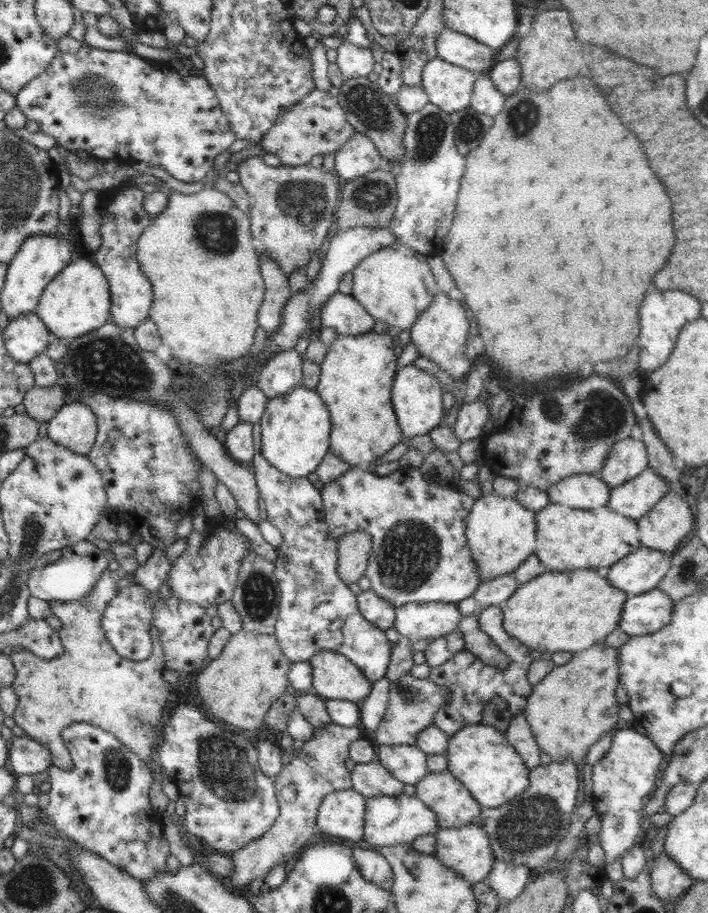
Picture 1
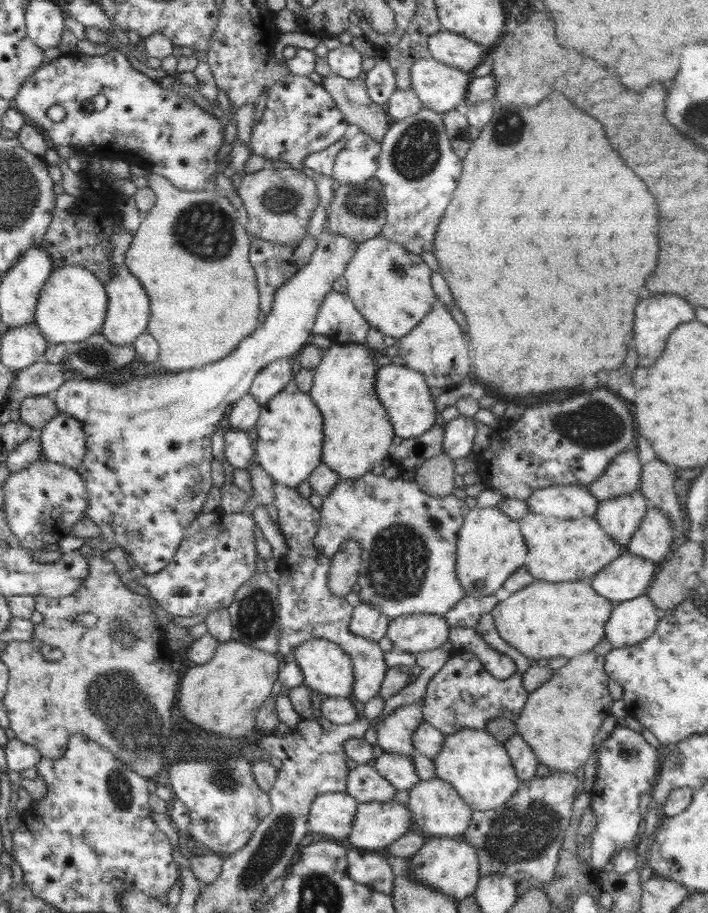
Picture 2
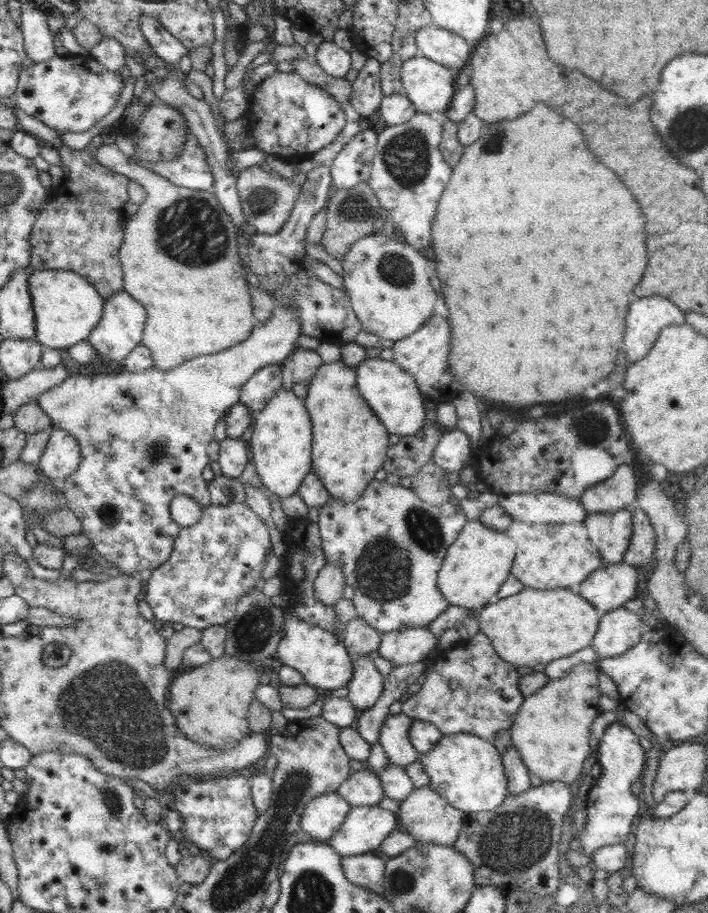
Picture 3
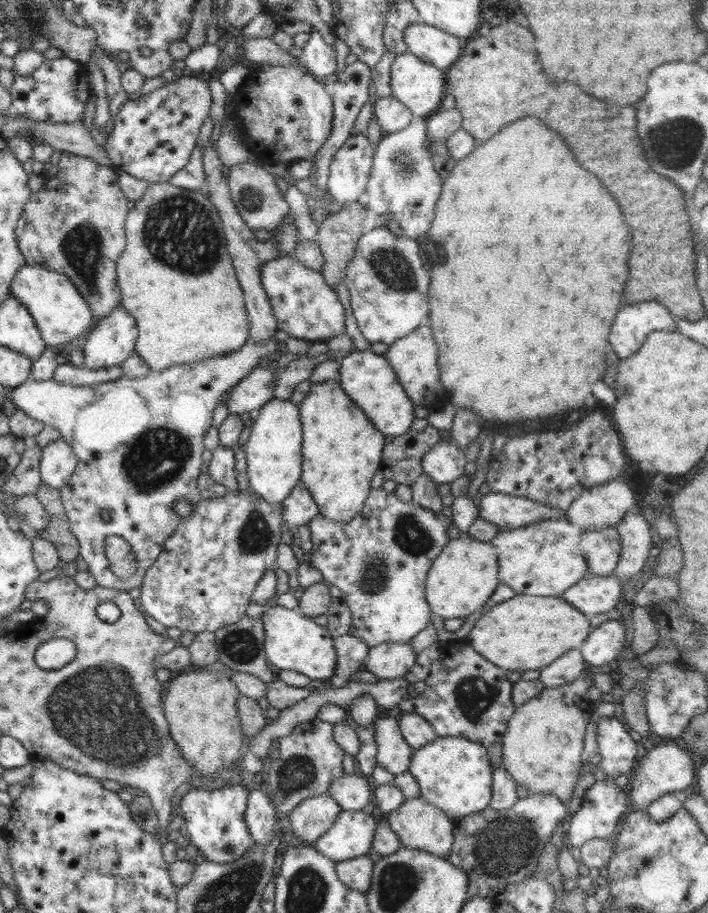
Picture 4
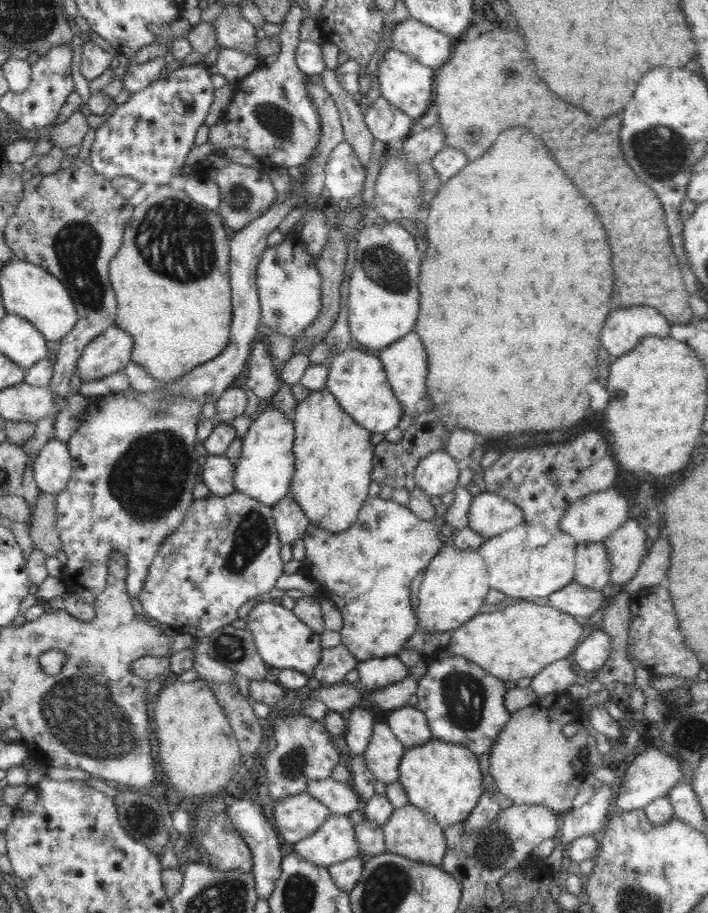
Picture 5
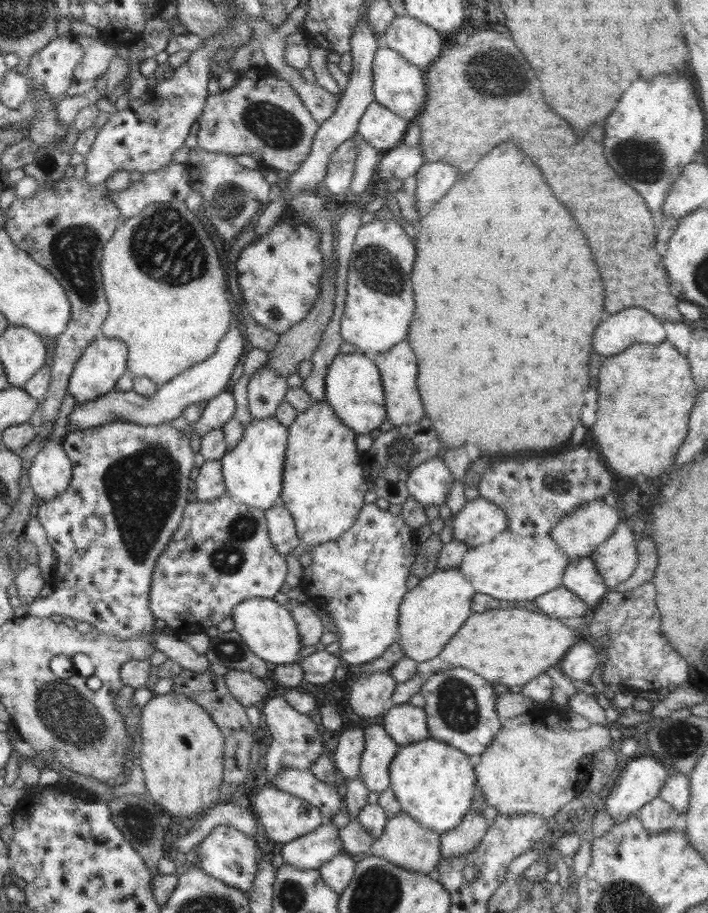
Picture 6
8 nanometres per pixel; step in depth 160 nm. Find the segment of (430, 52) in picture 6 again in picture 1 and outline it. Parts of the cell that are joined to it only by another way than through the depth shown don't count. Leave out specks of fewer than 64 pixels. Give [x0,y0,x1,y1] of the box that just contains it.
[436,26,497,73]

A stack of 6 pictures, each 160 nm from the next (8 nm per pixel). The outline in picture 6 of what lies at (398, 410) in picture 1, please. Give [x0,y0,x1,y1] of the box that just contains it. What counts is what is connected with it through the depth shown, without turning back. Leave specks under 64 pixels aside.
[325,353,386,435]

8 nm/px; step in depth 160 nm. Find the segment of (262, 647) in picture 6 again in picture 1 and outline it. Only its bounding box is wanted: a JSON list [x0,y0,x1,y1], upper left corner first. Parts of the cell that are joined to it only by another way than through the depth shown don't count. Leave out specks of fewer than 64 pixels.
[307,650,373,702]

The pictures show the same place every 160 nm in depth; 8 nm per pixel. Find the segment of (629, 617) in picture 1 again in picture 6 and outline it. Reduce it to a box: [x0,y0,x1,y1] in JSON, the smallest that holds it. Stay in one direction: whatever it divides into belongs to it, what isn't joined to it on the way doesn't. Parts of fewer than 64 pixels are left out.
[560,639,600,681]

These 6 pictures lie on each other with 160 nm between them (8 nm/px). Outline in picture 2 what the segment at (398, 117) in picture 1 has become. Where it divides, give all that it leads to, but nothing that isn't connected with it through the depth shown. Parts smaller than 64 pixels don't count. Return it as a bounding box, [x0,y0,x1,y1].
[321,74,392,142]

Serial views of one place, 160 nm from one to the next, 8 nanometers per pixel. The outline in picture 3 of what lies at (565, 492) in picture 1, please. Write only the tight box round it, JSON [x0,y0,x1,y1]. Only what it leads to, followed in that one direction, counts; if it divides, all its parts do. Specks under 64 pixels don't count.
[498,493,588,523]

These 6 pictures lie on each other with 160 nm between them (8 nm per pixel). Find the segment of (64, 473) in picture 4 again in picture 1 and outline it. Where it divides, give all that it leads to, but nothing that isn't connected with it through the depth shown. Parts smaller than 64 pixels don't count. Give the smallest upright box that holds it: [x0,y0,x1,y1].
[48,400,96,455]

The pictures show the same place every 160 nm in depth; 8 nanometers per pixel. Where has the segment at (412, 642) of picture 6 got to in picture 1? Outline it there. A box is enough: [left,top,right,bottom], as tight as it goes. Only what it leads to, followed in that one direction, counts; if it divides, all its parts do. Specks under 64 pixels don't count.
[466,492,536,582]

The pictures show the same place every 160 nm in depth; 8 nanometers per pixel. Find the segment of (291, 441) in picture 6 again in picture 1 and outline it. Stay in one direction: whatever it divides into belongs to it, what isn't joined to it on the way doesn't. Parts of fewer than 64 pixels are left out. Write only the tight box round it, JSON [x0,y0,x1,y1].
[315,331,403,468]

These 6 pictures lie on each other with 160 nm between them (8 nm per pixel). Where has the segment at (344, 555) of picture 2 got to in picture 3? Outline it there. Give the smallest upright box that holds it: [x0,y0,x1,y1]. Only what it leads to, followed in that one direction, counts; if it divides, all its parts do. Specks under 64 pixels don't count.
[313,563,346,606]

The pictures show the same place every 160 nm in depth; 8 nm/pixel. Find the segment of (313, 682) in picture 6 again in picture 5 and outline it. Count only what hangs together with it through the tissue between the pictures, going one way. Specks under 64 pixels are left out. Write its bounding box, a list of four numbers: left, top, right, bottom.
[310,643,358,685]

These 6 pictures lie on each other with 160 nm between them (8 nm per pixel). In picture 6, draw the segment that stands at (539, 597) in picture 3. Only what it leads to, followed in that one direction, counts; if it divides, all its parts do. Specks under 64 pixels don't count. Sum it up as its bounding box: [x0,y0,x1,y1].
[391,607,579,705]

